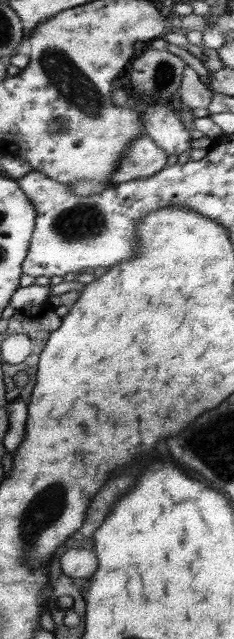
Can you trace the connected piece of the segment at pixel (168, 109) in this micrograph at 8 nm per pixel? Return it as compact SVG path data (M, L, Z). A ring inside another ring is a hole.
M168 102L156 103L141 113L144 134L167 153L179 156L192 149L192 138L184 127L176 110Z

